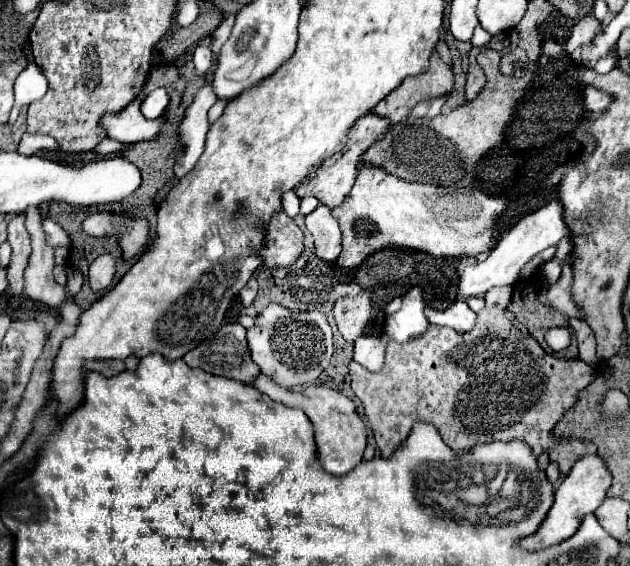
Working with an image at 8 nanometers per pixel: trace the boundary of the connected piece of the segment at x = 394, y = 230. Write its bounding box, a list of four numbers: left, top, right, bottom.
[332,166,506,268]

